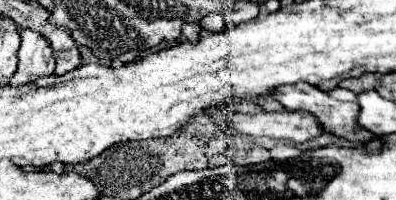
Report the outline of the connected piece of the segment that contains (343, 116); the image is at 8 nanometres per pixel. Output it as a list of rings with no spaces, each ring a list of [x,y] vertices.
[[[296,82],[296,84],[290,84],[290,86],[278,86],[278,90],[272,92],[274,100],[280,102],[284,108],[290,108],[290,110],[306,110],[310,112],[318,124],[330,132],[330,134],[336,134],[340,138],[346,138],[350,142],[356,142],[356,144],[362,144],[362,142],[368,142],[372,134],[368,134],[364,128],[358,126],[356,122],[356,116],[358,116],[358,104],[356,102],[340,102],[340,100],[334,100],[330,98],[328,94],[324,94],[322,90],[318,90],[316,86],[308,84],[308,82]]]

